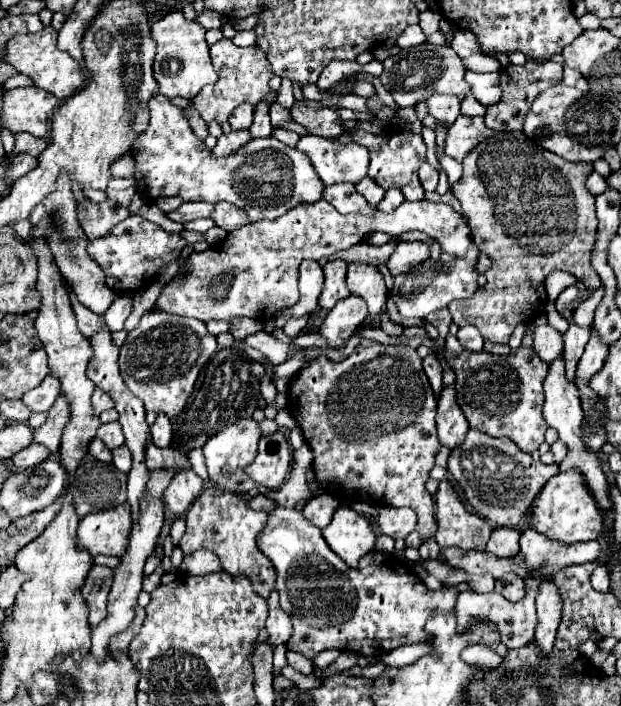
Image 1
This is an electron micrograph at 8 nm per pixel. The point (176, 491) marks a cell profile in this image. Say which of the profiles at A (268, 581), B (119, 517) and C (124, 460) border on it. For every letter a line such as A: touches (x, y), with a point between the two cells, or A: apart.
A: touches (194, 502)
B: apart
C: apart

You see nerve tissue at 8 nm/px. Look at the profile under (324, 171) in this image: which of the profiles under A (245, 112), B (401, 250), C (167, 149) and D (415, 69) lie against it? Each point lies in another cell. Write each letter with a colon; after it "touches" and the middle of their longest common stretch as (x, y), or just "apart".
A: apart
B: apart
C: touches (312, 165)
D: apart

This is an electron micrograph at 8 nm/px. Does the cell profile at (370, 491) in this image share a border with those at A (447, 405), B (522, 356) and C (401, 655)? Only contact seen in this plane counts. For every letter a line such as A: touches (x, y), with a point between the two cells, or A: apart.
A: touches (436, 424)
B: touches (389, 344)
C: apart

